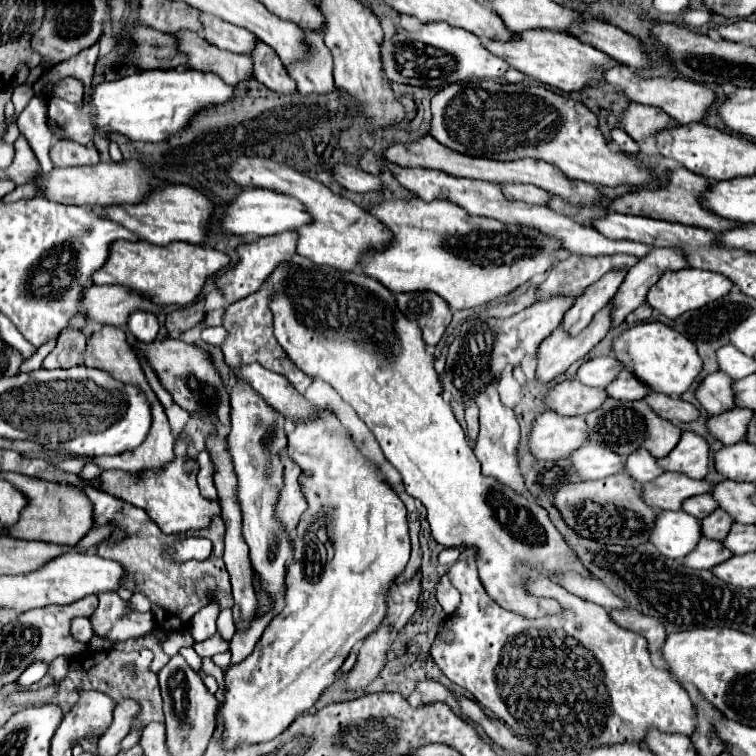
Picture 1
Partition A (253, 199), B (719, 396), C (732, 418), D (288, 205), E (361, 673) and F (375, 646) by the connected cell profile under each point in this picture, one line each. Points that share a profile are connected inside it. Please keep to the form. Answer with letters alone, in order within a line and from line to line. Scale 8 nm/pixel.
A D
B
C
E F

